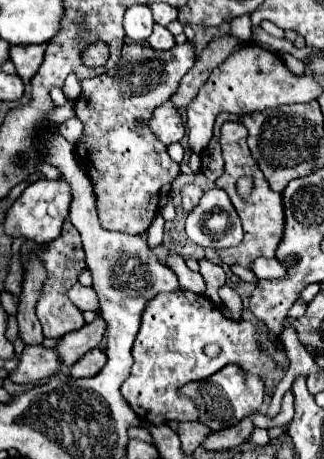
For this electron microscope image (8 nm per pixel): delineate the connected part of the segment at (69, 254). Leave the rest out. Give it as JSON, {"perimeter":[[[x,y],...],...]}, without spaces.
{"perimeter":[[[64,222],[62,226],[62,234],[46,244],[44,248],[36,248],[34,250],[36,256],[44,262],[44,268],[48,272],[48,278],[40,290],[40,298],[36,304],[36,316],[44,328],[44,336],[46,338],[62,338],[68,332],[80,330],[84,326],[84,318],[82,312],[70,302],[68,298],[68,290],[72,284],[78,282],[78,276],[86,270],[86,262],[84,262],[84,250],[82,250],[82,242],[80,242],[80,234],[78,230],[72,226],[72,222]]]}

